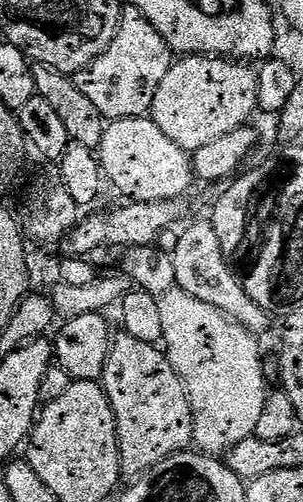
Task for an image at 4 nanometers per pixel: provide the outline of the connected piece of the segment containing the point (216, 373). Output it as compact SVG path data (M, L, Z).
M175 289L160 296L158 304L160 321L164 324L162 343L166 358L170 360L172 369L176 369L194 414L194 443L197 450L202 453L230 451L236 445L240 445L240 441L253 436L268 398L266 371L262 368L262 351L254 340L257 339L255 332L234 323L224 313L220 313L220 309L212 309L212 305L196 301L192 293Z

